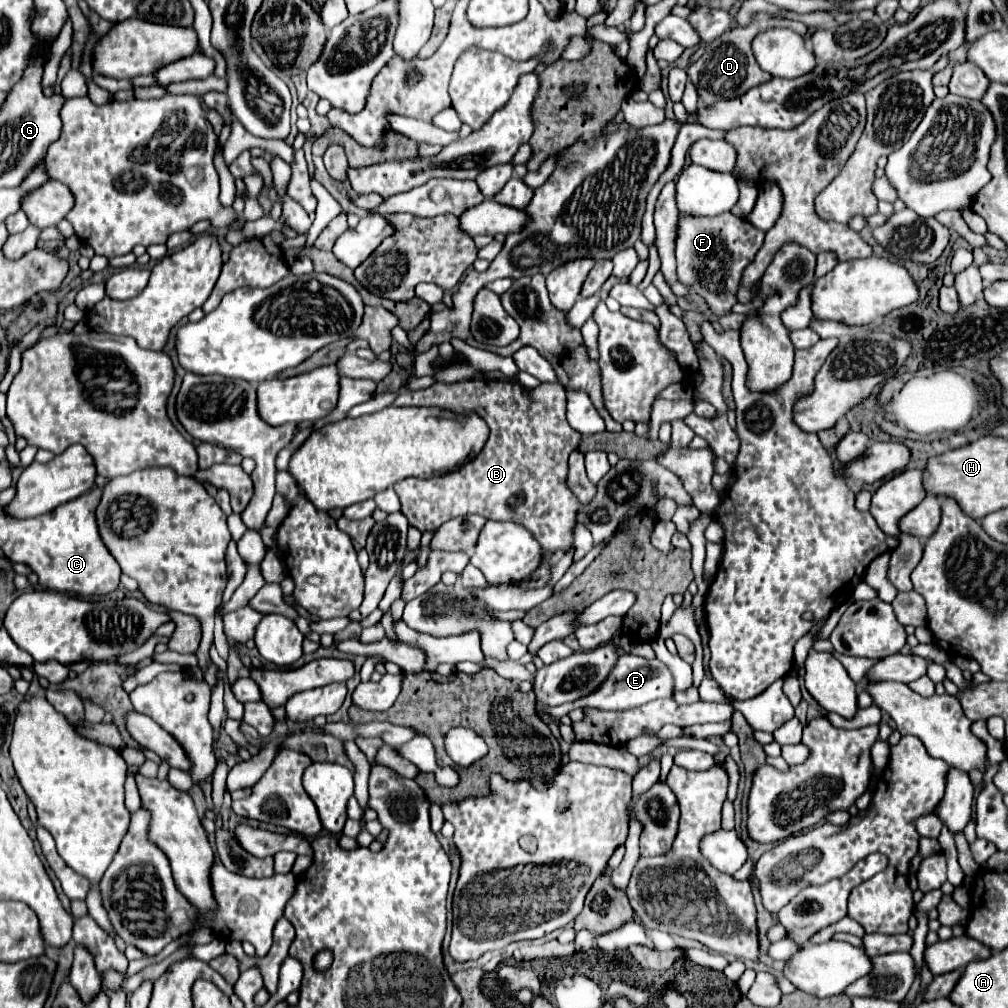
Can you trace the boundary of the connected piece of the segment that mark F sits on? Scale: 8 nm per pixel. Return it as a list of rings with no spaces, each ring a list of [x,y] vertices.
[[[719,214],[713,218],[679,218],[679,236],[677,236],[677,278],[683,284],[689,284],[709,308],[723,316],[737,302],[735,292],[743,268],[755,258],[763,242],[763,232],[751,226],[747,220],[733,214]]]

